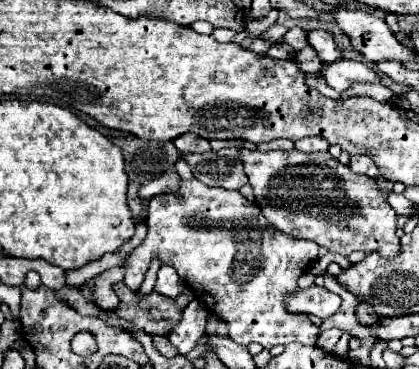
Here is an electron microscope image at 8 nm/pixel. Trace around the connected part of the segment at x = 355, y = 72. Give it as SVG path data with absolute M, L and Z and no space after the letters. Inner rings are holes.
M340 60L324 66L320 74L326 78L328 86L336 88L338 92L348 90L356 82L368 82L368 84L382 84L382 78L374 72L374 68L356 62L356 60Z

